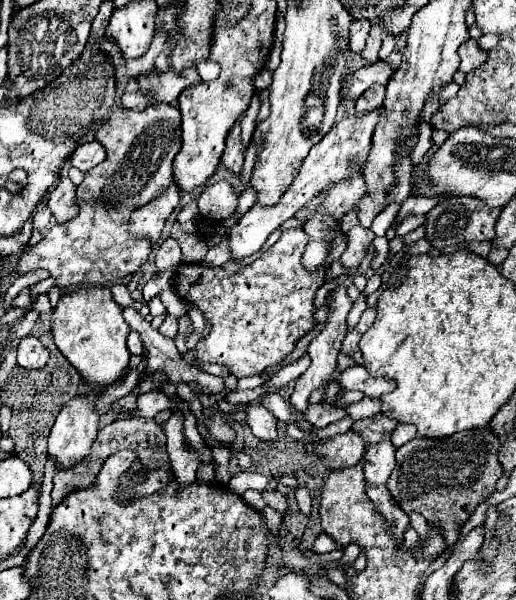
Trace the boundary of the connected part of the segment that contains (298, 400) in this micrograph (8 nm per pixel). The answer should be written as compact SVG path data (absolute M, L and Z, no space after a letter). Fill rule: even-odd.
M339 285L339 287L335 289L335 293L333 293L333 307L329 309L329 317L327 317L327 321L325 321L323 331L309 343L307 353L309 353L309 357L311 357L311 367L297 379L297 385L295 385L293 395L291 395L291 401L289 401L301 415L305 415L305 411L309 409L309 395L311 395L313 391L325 387L327 381L331 379L331 375L337 373L337 355L339 355L341 343L343 343L343 339L345 339L345 335L347 335L347 313L349 313L351 307L353 307L353 301L347 297L345 287Z

